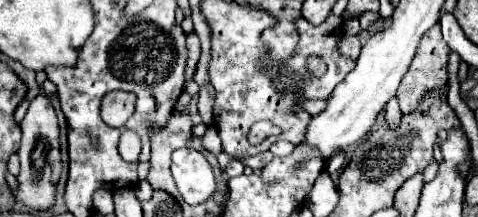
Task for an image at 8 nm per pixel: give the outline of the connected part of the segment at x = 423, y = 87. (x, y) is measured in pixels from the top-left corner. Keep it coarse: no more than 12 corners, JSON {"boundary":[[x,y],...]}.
{"boundary":[[436,23],[422,35],[396,99],[412,113],[448,81],[448,47]]}

